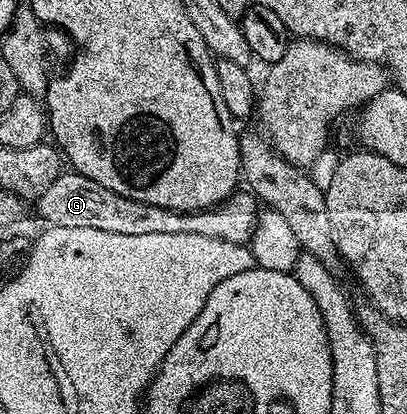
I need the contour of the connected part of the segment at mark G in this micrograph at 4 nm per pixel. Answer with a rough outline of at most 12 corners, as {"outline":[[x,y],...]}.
{"outline":[[61,172],[35,210],[47,226],[117,236],[189,232],[248,245],[261,210],[239,190],[182,214]]}

